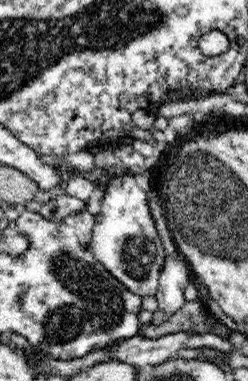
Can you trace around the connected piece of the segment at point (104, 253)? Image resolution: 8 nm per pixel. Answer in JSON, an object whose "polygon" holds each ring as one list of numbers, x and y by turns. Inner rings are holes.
{"polygon":[[116,176,109,180,102,209,95,216,91,232,91,251,107,270,134,294,155,295,168,255,156,230,148,196,132,176]]}

